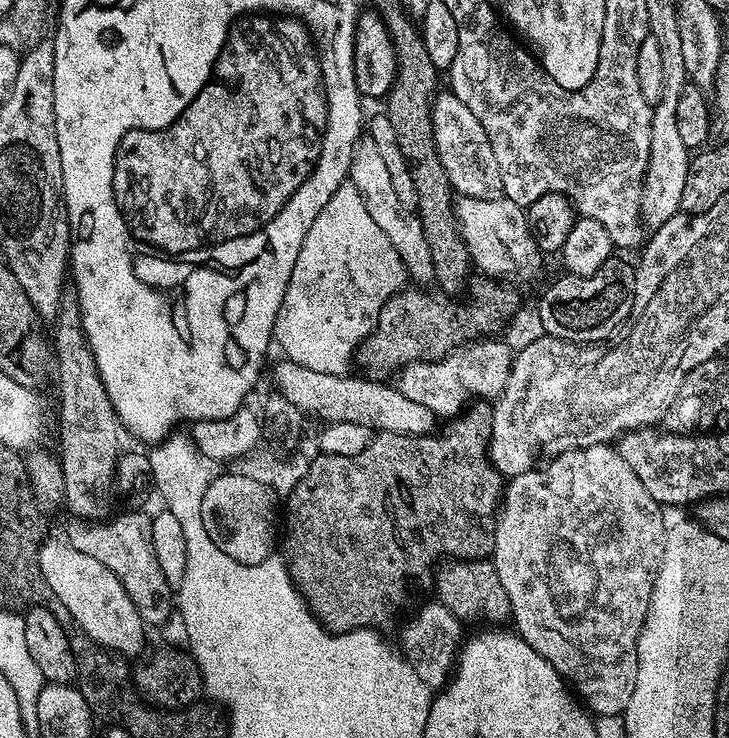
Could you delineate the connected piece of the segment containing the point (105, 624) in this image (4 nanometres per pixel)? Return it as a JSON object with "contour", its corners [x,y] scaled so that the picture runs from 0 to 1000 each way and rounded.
{"contour":[[[66,729],[55,738],[55,775],[75,817],[91,821],[99,833],[99,846],[129,871],[170,892],[187,889],[196,881],[198,839],[178,813],[178,805],[173,805],[173,794],[167,794],[158,778],[134,762],[134,756],[123,756],[123,751],[102,745],[102,740],[86,730]]]}

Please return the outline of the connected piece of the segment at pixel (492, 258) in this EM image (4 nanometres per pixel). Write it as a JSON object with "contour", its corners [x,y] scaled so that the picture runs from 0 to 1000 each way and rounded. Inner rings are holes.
{"contour":[[[630,264],[621,272],[621,282],[630,314],[639,328],[643,354],[652,362],[654,359],[665,375],[709,388],[739,371],[743,343],[727,317],[724,290],[715,278],[690,264],[672,270]]]}

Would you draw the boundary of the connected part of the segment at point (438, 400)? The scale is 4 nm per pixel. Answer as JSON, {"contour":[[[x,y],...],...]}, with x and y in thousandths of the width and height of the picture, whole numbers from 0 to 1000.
{"contour":[[[654,458],[601,488],[569,488],[567,493],[547,500],[542,511],[545,515],[540,515],[540,524],[551,534],[557,534],[557,539],[564,539],[567,545],[584,550],[601,566],[619,566],[631,562],[643,547],[660,539],[684,537],[691,530],[694,518],[702,505],[704,486],[704,473],[697,473],[686,458]]]}

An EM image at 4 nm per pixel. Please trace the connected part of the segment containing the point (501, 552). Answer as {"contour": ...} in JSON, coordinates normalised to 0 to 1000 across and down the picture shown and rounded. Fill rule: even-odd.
{"contour":[[[838,600],[816,602],[808,607],[789,607],[781,612],[772,612],[770,618],[756,619],[748,629],[752,629],[748,634],[745,631],[728,634],[727,638],[704,645],[695,652],[689,673],[689,687],[680,702],[680,717],[675,720],[672,757],[683,772],[683,783],[689,787],[689,794],[694,798],[694,810],[700,810],[702,822],[700,840],[701,844],[708,844],[705,851],[711,860],[727,877],[738,881],[738,886],[743,886],[743,892],[749,892],[754,902],[760,902],[763,912],[774,917],[775,923],[793,939],[794,947],[819,972],[855,972],[859,957],[864,957],[864,940],[870,940],[870,919],[875,919],[875,886],[872,885],[875,864],[886,843],[903,767],[908,767],[914,720],[911,699],[905,695],[909,694],[908,684],[897,675],[892,675],[892,664],[881,659],[875,642],[864,637],[861,627],[853,622],[853,615],[848,615]]]}

